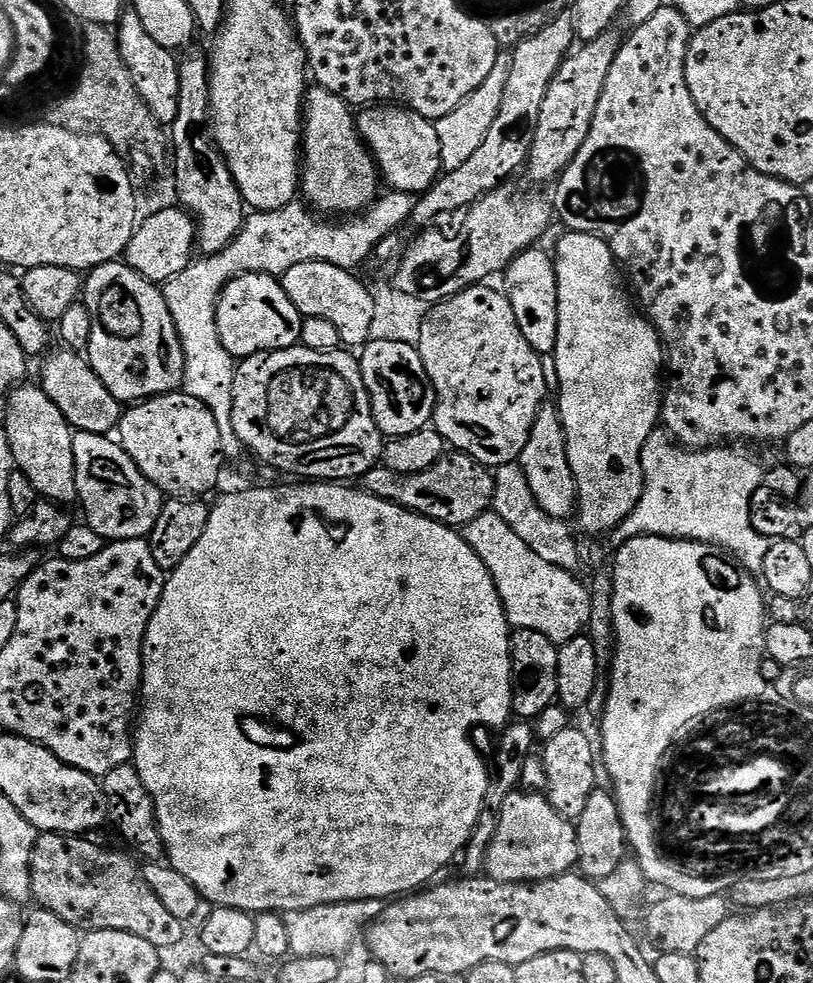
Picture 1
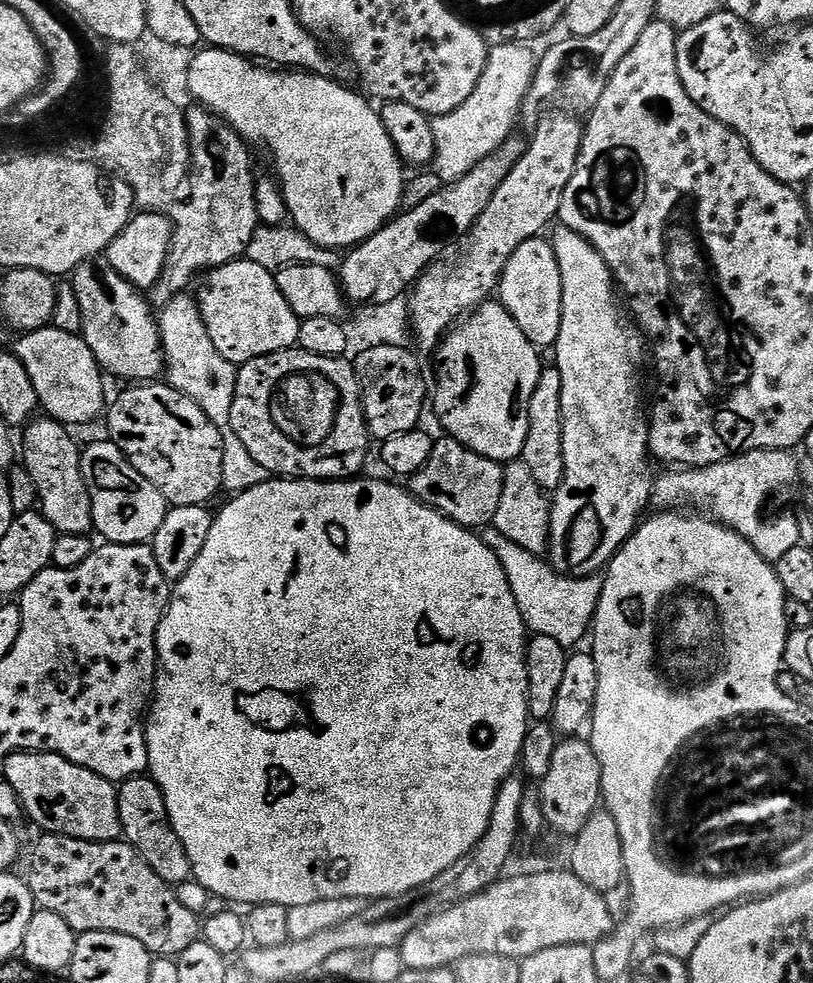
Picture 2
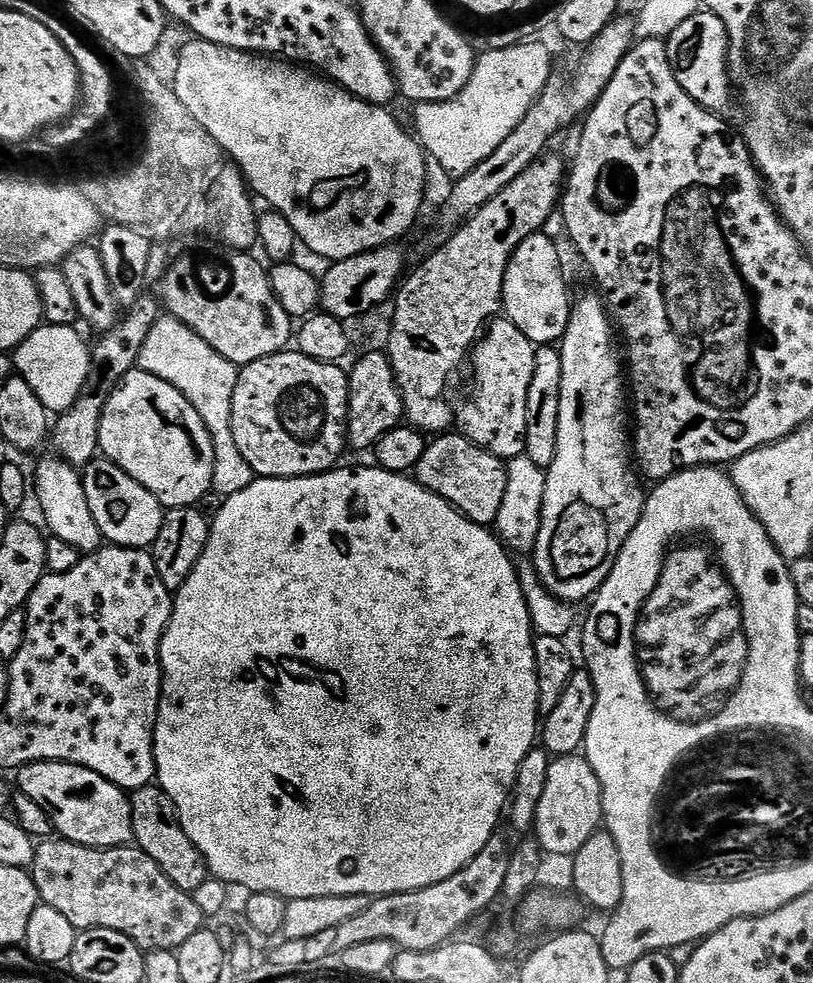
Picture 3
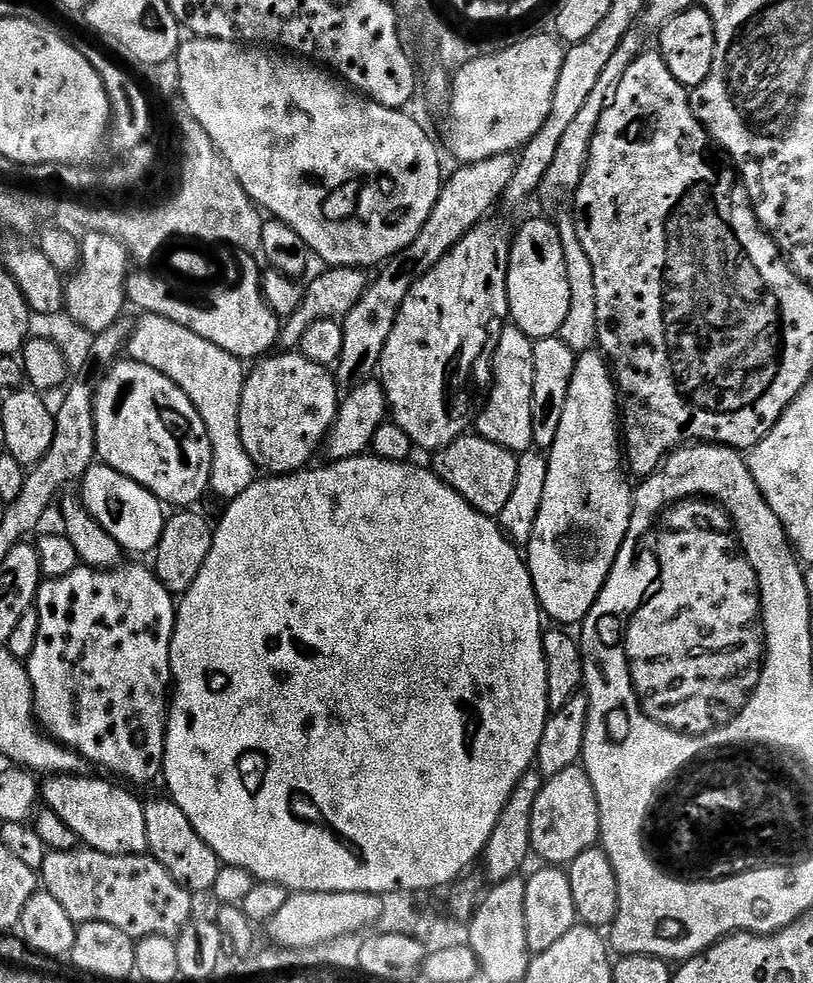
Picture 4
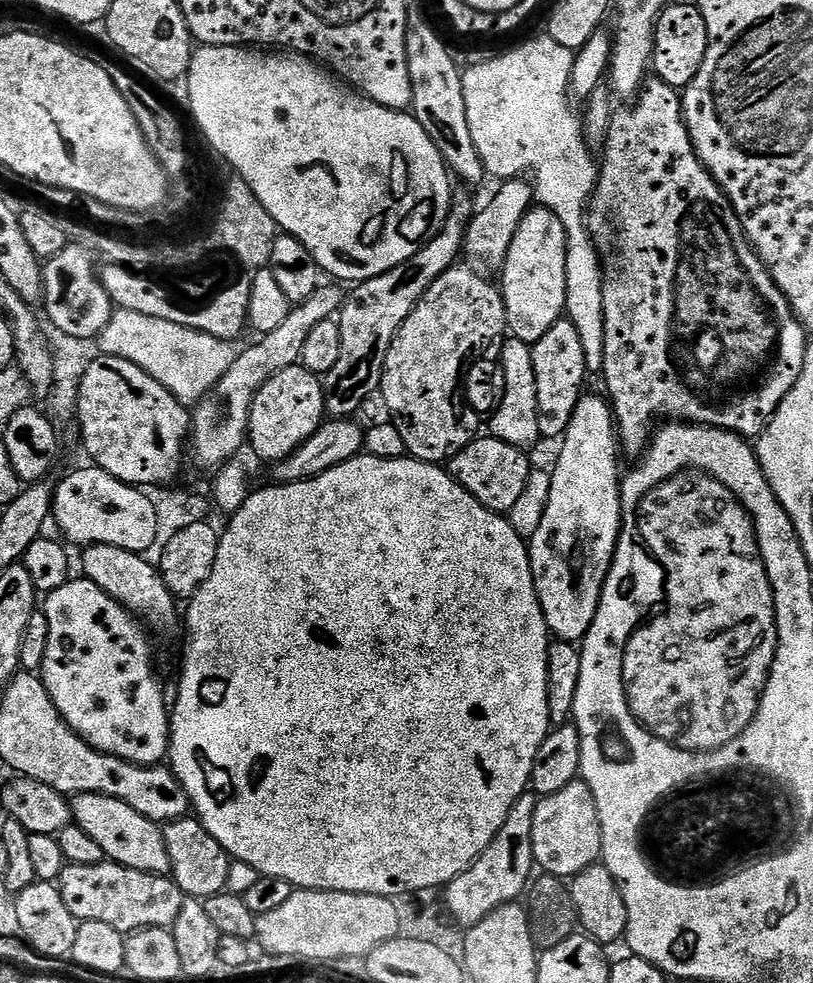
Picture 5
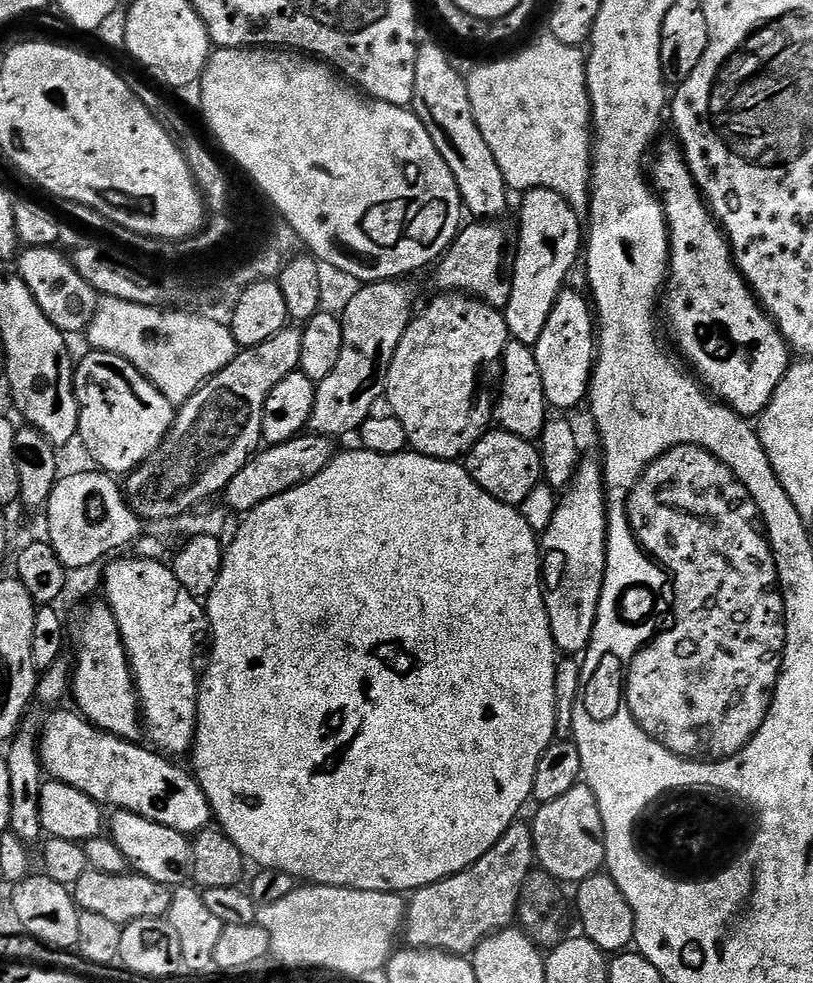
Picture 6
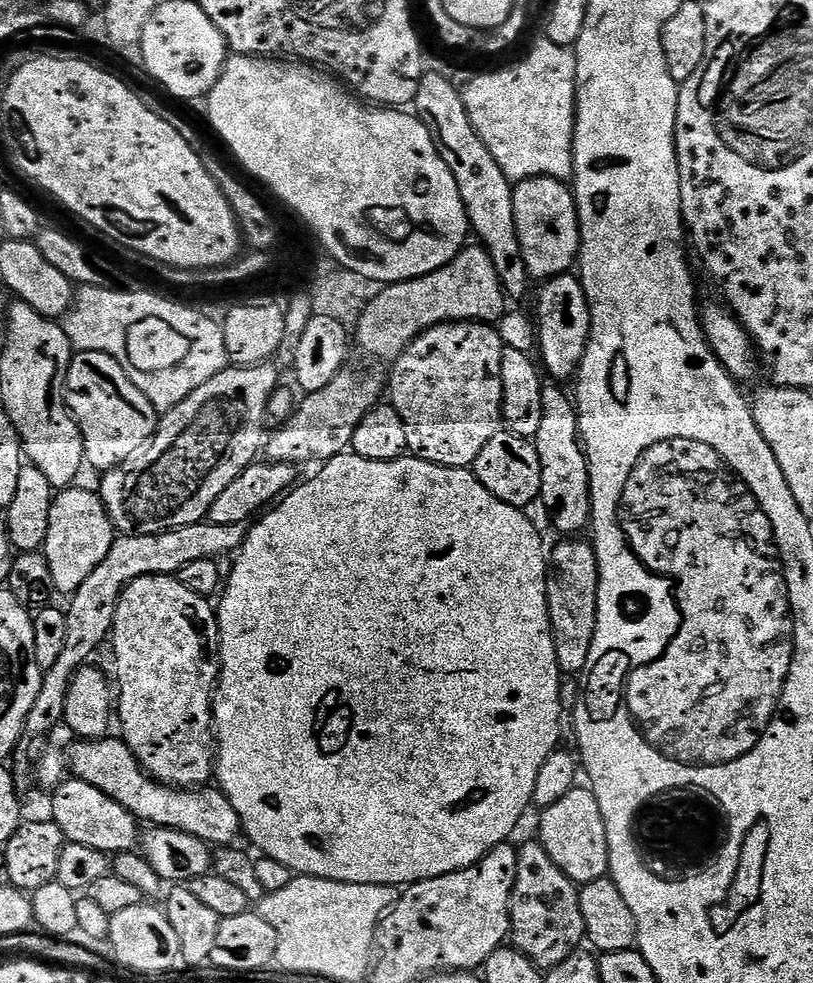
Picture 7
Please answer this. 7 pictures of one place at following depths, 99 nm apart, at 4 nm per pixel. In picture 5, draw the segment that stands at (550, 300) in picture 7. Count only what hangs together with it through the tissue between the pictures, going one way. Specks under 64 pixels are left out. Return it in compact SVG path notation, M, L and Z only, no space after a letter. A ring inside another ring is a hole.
M561 318L557 324L550 326L546 334L534 345L531 345L534 358L534 378L538 382L538 430L545 441L559 441L565 430L570 426L570 418L574 418L574 410L581 396L585 395L584 376L589 375L586 357L582 354L582 338L578 338L578 330L567 318Z

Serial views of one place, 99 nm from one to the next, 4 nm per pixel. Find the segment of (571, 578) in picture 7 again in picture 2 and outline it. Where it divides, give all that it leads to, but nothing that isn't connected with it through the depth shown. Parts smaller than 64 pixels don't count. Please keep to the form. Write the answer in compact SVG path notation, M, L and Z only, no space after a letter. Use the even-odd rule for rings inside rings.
M556 226L551 229L551 232L550 243L554 250L554 258L558 258L558 270L562 270L562 330L558 334L554 345L554 353L556 352L554 366L562 374L564 483L555 489L554 495L550 500L552 505L552 521L550 522L550 542L548 543L546 556L556 571L564 576L595 576L601 570L607 569L608 563L612 561L617 550L628 541L629 536L636 531L641 523L642 517L649 511L649 509L647 510L648 503L651 505L654 500L654 475L652 476L652 468L648 465L648 460L650 461L648 450L649 417L646 415L646 412L644 416L643 410L640 409L640 371L644 368L644 356L646 360L646 340L639 327L626 315L625 309L618 299L618 288L614 283L613 274L606 266L602 254L598 254L596 247L586 238L582 238L582 234L578 234L569 228Z

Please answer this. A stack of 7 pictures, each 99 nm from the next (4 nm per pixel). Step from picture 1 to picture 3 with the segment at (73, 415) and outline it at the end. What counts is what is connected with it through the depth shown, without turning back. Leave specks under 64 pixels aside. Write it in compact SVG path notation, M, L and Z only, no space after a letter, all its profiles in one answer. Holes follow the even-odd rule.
M41 324L12 352L17 375L26 381L44 408L52 414L68 410L77 401L82 386L88 380L92 361L91 347L76 330L73 325Z

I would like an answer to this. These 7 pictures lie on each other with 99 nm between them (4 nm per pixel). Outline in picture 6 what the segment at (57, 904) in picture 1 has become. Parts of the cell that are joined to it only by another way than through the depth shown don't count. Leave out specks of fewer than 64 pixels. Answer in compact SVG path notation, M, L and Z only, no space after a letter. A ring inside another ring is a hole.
M89 870L82 874L82 878L78 878L76 884L71 885L70 891L72 897L76 900L77 908L79 908L81 912L99 914L102 918L106 918L108 921L121 926L129 924L130 922L138 922L142 918L154 918L158 920L167 917L173 894L173 889L169 887L169 885L159 884L131 870L122 873L100 873Z

